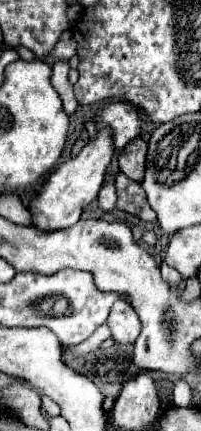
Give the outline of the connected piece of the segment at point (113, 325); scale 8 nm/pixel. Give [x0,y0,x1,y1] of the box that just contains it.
[107,300,141,344]

